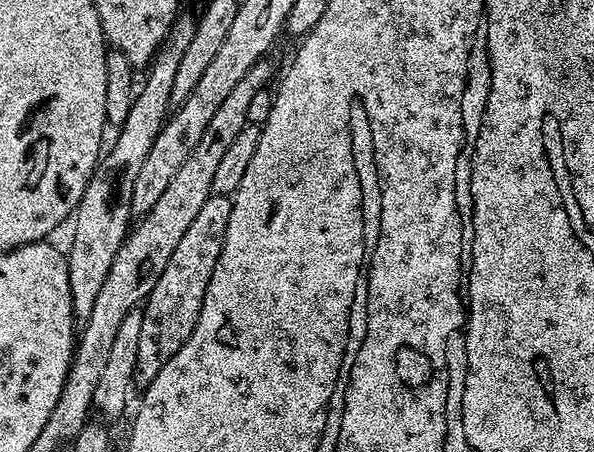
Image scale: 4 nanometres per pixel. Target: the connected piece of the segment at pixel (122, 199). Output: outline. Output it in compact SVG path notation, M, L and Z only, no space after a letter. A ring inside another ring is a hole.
M177 16L172 24L172 30L168 32L168 37L156 52L151 65L147 66L148 78L145 81L143 78L139 86L134 99L134 107L130 109L126 123L119 126L117 133L120 134L117 135L112 150L109 153L107 150L103 154L96 175L84 192L80 206L76 208L74 214L76 226L72 229L72 250L67 250L66 256L70 275L72 310L77 318L87 319L91 316L95 300L98 299L102 285L106 283L107 276L112 270L114 257L118 255L125 237L130 232L128 217L133 216L134 181L138 179L138 171L142 171L142 165L146 163L146 157L150 155L150 147L154 147L154 139L158 139L165 121L170 116L170 110L174 105L172 96L174 79L178 76L178 67L182 64L186 49L194 40L197 18L184 16Z

